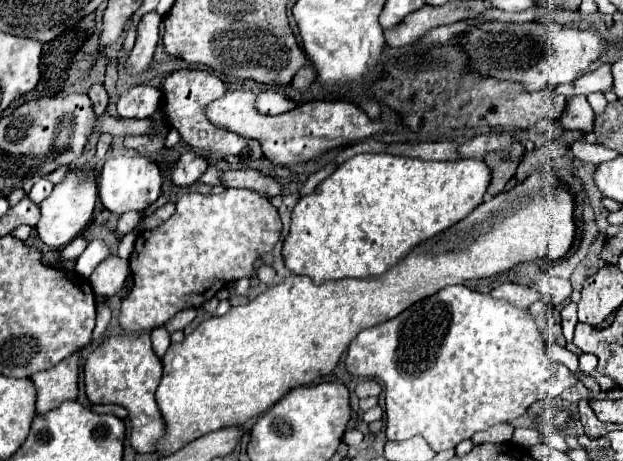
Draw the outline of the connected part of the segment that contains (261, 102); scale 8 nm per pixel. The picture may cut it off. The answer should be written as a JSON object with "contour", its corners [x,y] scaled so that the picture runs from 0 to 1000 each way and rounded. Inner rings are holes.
{"contour":[[[427,195],[414,204],[414,221],[411,221],[411,234],[421,247],[456,247],[475,230],[478,221],[462,213],[453,195]]]}

